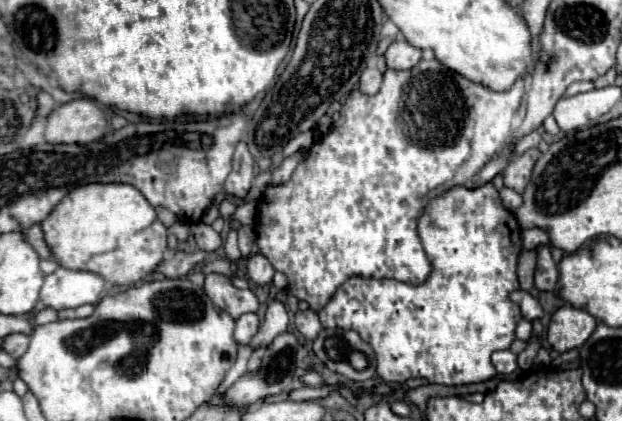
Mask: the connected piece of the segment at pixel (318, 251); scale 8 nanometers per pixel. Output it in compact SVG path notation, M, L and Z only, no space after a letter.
M420 60L414 68L410 68L406 72L386 70L378 94L368 96L368 94L362 94L358 90L350 92L350 96L342 104L340 118L336 120L334 128L324 138L320 138L318 142L312 144L312 148L308 150L306 160L302 160L298 164L292 178L286 184L268 186L264 190L262 198L258 200L258 216L256 216L256 226L254 226L256 236L258 236L260 252L270 260L270 264L276 270L286 274L288 286L292 288L290 292L298 300L306 300L310 304L310 310L314 310L314 312L322 310L330 302L330 298L334 296L338 286L342 286L352 276L394 278L394 280L400 280L400 282L406 282L406 284L422 284L422 280L426 280L426 276L430 276L432 264L430 264L430 260L428 260L428 256L422 248L422 242L420 242L420 236L418 236L418 230L416 230L420 214L426 210L430 200L438 198L440 194L448 192L450 188L470 186L474 176L482 170L482 166L494 154L498 154L504 148L504 142L508 142L510 136L512 136L512 118L514 118L514 114L520 106L522 92L524 92L524 80L518 80L508 92L494 92L490 88L484 88L482 84L474 84L468 78L462 78L458 72L442 66L438 60Z

